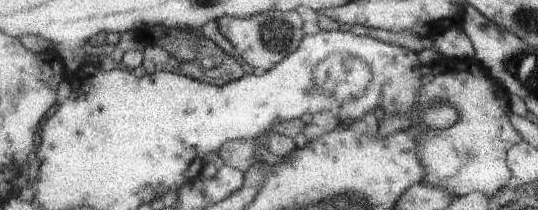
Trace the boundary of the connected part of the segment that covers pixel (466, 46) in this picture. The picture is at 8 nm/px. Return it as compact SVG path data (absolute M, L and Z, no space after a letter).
M452 28L433 38L436 44L435 50L442 58L453 58L453 60L467 60L475 58L476 50L469 35L464 29Z

